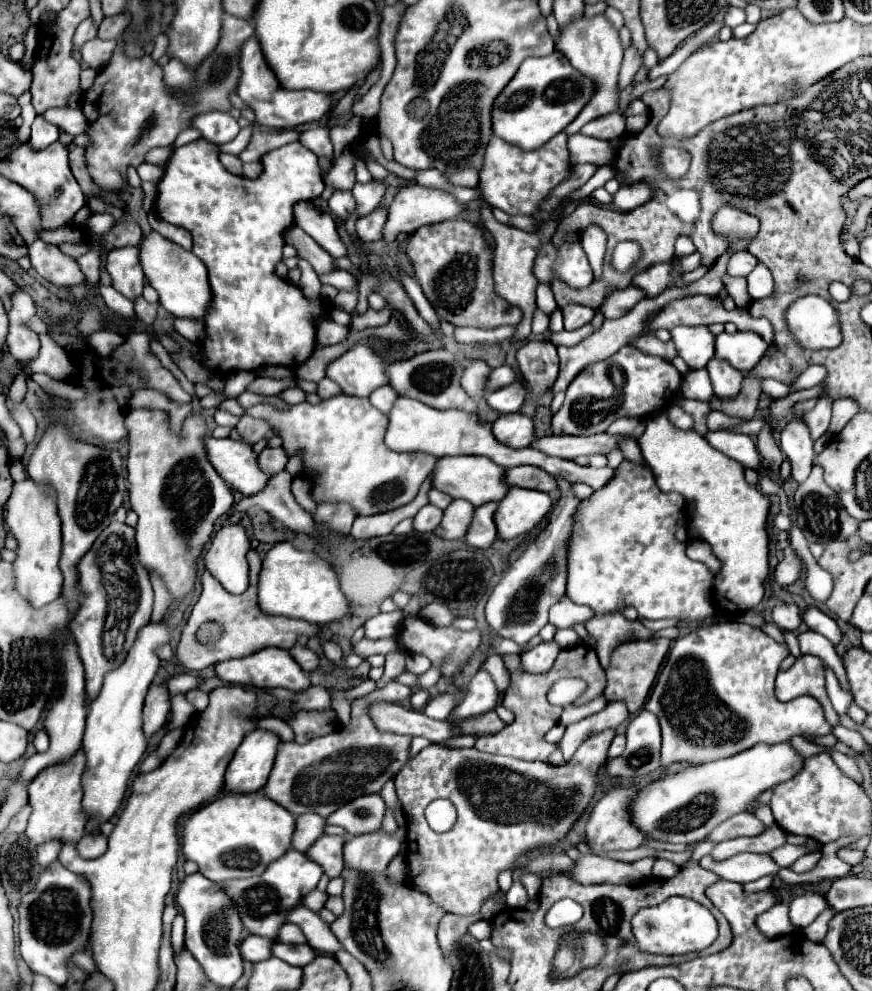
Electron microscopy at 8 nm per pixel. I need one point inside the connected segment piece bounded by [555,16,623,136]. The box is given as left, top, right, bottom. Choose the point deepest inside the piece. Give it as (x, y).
(592, 45)

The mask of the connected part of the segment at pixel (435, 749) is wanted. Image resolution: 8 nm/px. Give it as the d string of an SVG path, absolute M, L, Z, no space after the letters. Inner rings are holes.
M609 728L609 730L603 730L591 738L587 738L579 750L575 752L575 756L565 764L565 766L547 766L545 762L527 762L527 760L519 760L519 758L509 758L509 756L495 756L495 754L485 754L485 752L479 752L477 748L445 748L445 746L439 746L439 744L429 744L427 748L423 748L415 758L409 760L409 764L405 764L399 774L395 776L395 786L397 786L397 796L399 796L399 802L403 800L403 812L405 812L405 818L407 818L407 856L405 856L405 862L403 862L403 880L409 882L411 886L417 886L419 890L423 890L435 904L439 904L441 908L445 908L447 912L453 912L453 914L473 914L477 912L477 908L481 908L481 900L485 900L485 896L491 896L493 892L497 892L497 876L499 872L507 870L507 868L515 868L515 860L517 856L525 854L525 852L531 852L531 850L541 850L541 848L547 848L551 846L553 842L561 840L569 828L575 824L575 820L579 818L579 814L587 808L593 792L595 792L595 784L597 784L597 768L607 760L607 748L611 744L615 736L615 730ZM437 798L447 798L455 804L457 808L457 822L455 826L445 832L445 834L437 834L429 828L423 812L427 808L429 802L437 800Z

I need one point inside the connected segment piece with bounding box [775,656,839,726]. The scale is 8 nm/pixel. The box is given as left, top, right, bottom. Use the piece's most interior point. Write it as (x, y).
(806, 676)

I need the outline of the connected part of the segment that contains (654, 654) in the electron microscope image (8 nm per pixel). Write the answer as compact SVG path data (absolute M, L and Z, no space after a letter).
M657 638L657 640L627 640L615 646L611 654L611 664L607 668L607 686L605 686L605 698L607 700L625 700L629 706L629 712L637 712L655 682L655 676L659 672L659 666L669 650L671 640Z

